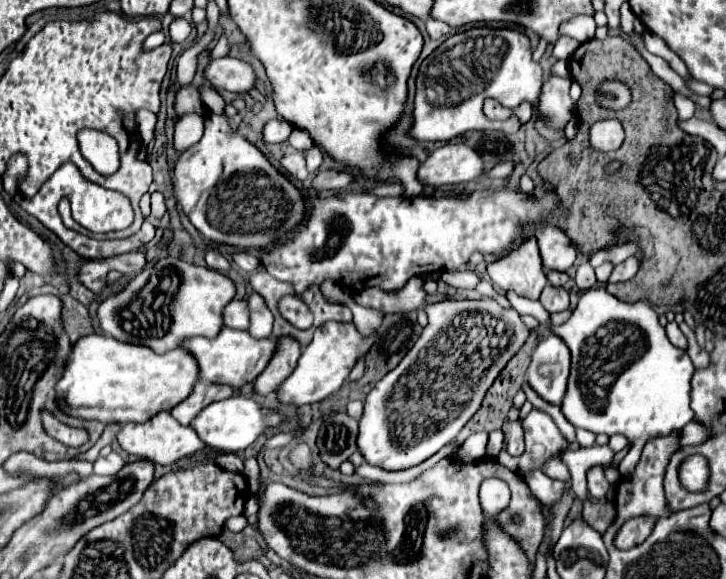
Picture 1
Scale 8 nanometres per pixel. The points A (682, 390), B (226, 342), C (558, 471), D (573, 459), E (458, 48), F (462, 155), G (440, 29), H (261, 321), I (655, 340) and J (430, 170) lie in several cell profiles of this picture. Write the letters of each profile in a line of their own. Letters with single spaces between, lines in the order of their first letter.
A I
B
C
D
E
F J
G
H

